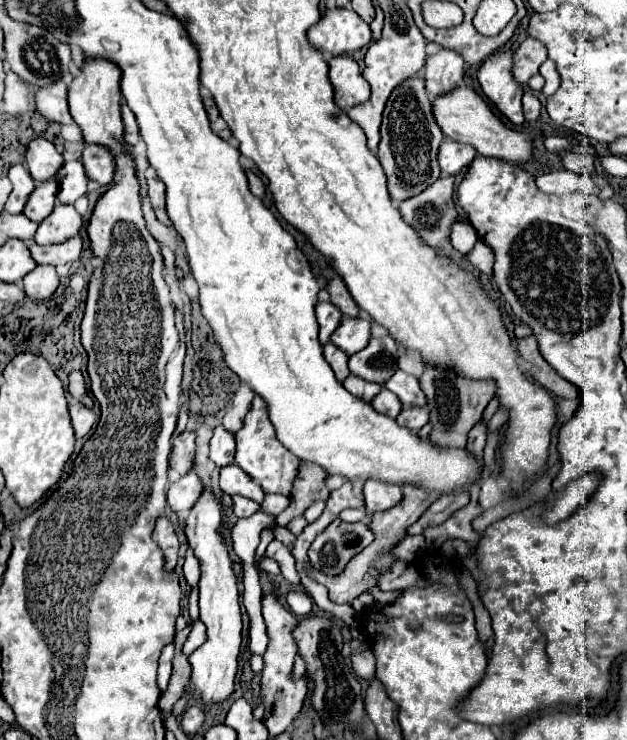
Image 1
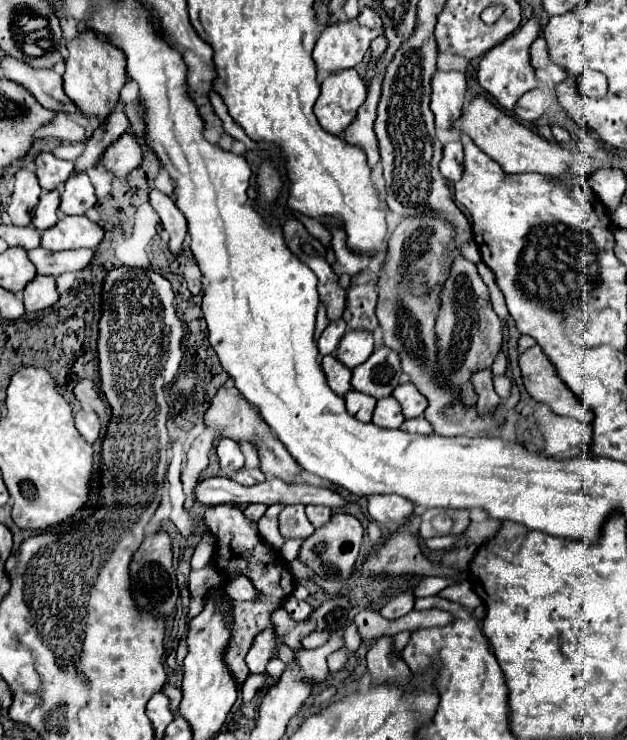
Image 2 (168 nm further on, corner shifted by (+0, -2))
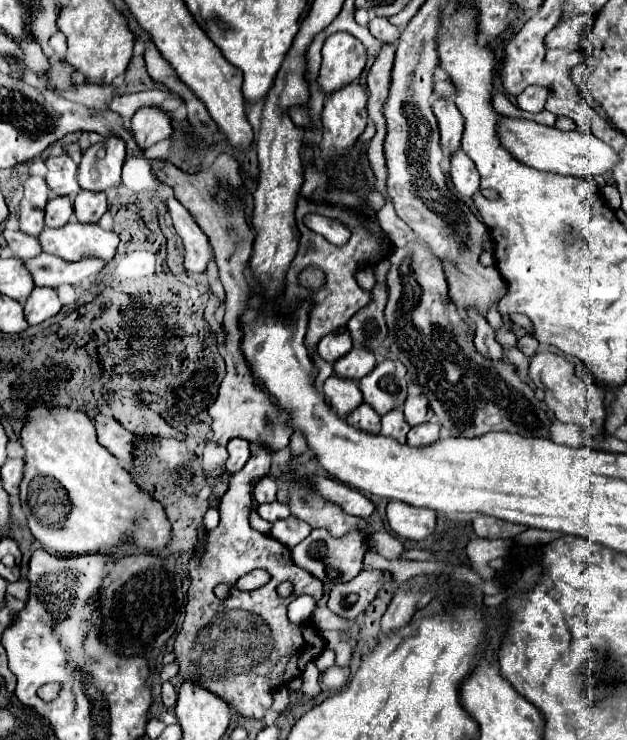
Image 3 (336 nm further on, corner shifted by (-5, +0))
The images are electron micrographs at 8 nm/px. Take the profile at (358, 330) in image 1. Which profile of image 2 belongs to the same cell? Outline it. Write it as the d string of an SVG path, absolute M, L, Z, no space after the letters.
M347 331L337 347L337 357L343 365L357 367L373 351L373 335L369 331Z

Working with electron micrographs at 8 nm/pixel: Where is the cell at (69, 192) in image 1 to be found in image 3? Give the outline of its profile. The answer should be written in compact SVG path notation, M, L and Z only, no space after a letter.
M80 191L74 197L74 211L80 223L98 223L100 217L106 213L106 195Z

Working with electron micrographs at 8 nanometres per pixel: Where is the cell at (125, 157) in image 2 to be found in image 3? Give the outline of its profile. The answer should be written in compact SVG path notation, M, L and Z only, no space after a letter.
M140 107L132 117L130 127L142 149L148 149L154 143L172 135L170 115L160 107Z

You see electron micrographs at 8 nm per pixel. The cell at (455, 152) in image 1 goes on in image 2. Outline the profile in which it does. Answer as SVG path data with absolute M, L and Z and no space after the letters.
M453 141L443 147L443 159L439 163L441 175L449 181L459 181L463 173L463 143Z

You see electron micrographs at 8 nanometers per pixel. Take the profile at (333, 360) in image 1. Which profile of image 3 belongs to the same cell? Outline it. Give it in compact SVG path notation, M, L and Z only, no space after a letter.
M330 375L324 381L322 393L324 393L324 401L342 419L346 419L362 403L362 393L358 385L354 381L342 381L334 375Z

